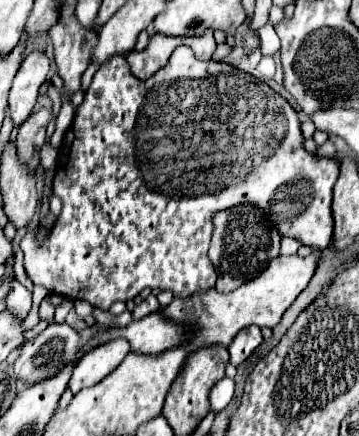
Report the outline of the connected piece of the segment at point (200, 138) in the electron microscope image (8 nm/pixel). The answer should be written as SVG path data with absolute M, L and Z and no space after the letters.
M178 46L176 52L172 54L170 62L154 74L148 80L138 80L126 62L118 54L118 58L110 58L106 66L100 66L100 70L94 74L94 80L90 88L84 94L82 104L76 110L74 122L64 134L62 146L58 150L58 162L56 162L56 176L54 176L54 196L62 200L62 212L56 218L56 224L50 232L44 234L40 240L40 228L28 228L28 232L20 238L20 248L24 252L24 272L32 284L38 284L46 288L48 292L60 294L70 300L86 300L94 308L100 308L108 312L114 302L122 300L128 302L134 296L138 296L144 288L160 288L160 290L170 290L174 298L186 298L194 294L202 294L210 290L216 284L216 270L208 258L208 246L212 238L212 218L220 210L234 208L238 204L252 204L260 208L278 228L280 236L296 238L300 244L310 246L314 250L324 250L330 246L332 240L332 186L338 178L338 160L334 158L324 158L324 156L314 156L308 154L302 146L302 132L300 132L300 120L296 110L278 94L274 92L268 84L260 82L258 78L226 64L226 62L216 62L216 60L198 60L194 52L188 46Z

